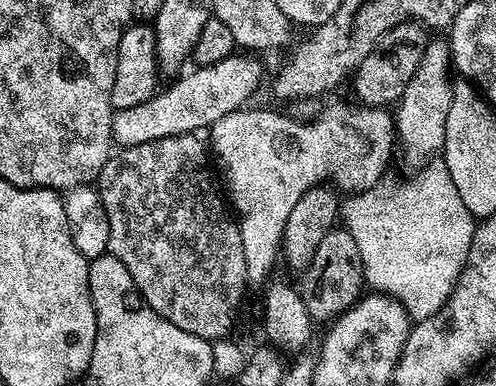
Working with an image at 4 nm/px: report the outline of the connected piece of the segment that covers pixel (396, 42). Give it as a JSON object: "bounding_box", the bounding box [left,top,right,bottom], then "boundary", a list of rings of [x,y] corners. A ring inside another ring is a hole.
{"bounding_box":[352,21,428,107],"boundary":[[[407,21],[391,29],[380,40],[380,44],[363,60],[352,79],[354,91],[361,104],[368,107],[388,107],[399,102],[402,91],[405,90],[406,83],[413,78],[428,44],[425,34],[427,35],[427,32],[419,22]]]}

